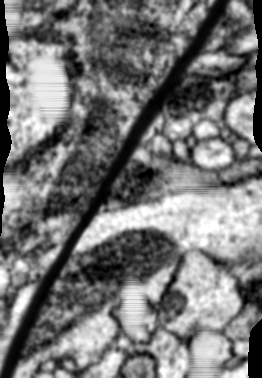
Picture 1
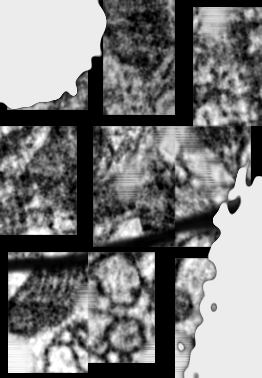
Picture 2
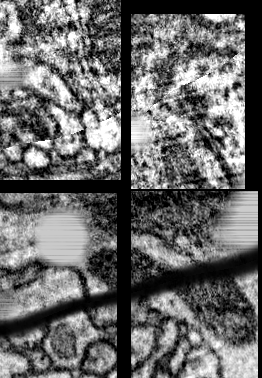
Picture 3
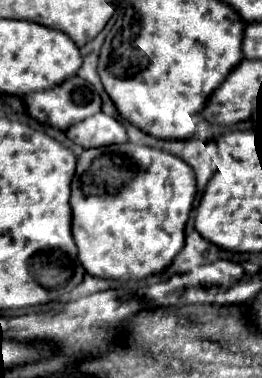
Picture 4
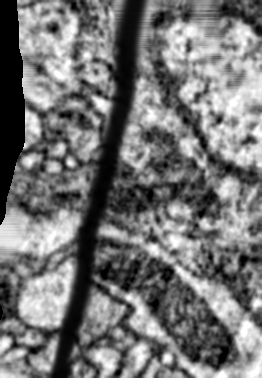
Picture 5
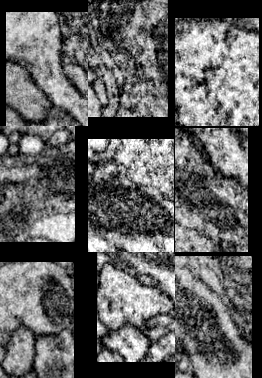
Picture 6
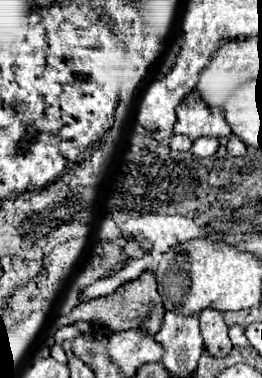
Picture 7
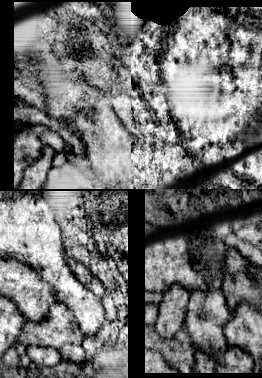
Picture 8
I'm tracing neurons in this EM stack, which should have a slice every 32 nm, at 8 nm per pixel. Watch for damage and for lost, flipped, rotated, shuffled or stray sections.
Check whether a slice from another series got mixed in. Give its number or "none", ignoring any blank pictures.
4

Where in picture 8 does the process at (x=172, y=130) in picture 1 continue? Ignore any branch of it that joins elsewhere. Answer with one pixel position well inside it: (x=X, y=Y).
(x=62, y=329)

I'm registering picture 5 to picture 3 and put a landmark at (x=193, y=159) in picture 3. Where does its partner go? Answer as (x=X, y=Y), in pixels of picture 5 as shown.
(x=175, y=134)

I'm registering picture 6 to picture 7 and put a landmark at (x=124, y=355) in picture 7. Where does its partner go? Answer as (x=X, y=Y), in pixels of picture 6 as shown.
(x=131, y=346)

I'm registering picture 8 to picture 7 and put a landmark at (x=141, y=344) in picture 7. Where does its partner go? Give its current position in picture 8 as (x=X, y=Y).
(x=247, y=327)

